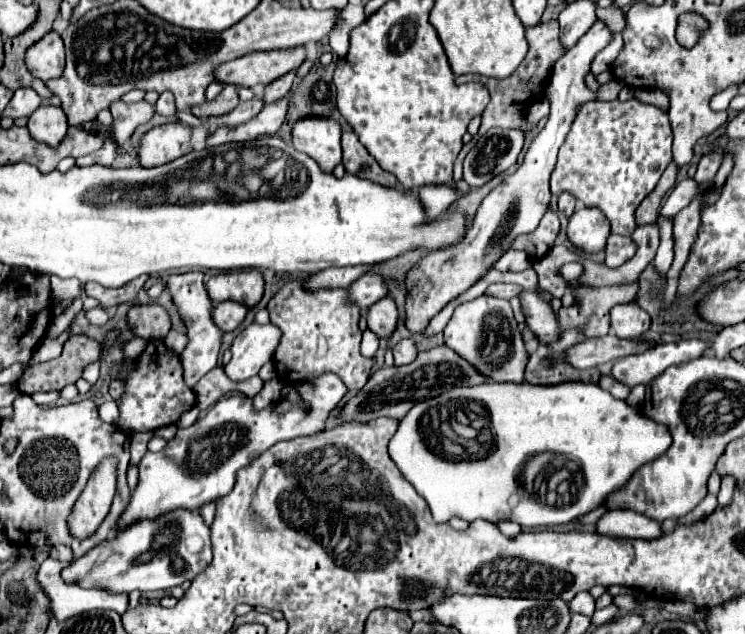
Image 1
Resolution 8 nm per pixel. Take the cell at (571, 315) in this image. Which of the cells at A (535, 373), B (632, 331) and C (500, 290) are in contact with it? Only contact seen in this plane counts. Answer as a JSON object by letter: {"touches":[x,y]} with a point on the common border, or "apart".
{"A":{"touches":[569,328]},"B":{"touches":[609,313]},"C":"apart"}

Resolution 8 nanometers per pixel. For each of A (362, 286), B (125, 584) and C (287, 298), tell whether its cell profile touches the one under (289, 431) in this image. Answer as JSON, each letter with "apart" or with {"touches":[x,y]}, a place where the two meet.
{"A":"apart","B":{"touches":[137,521]},"C":{"touches":[323,374]}}

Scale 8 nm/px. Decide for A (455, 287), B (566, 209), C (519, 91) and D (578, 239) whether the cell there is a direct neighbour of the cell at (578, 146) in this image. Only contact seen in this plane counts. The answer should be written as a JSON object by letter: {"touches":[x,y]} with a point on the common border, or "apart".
{"A":{"touches":[563,143]},"B":{"touches":[572,195]},"C":"apart","D":{"touches":[601,212]}}

